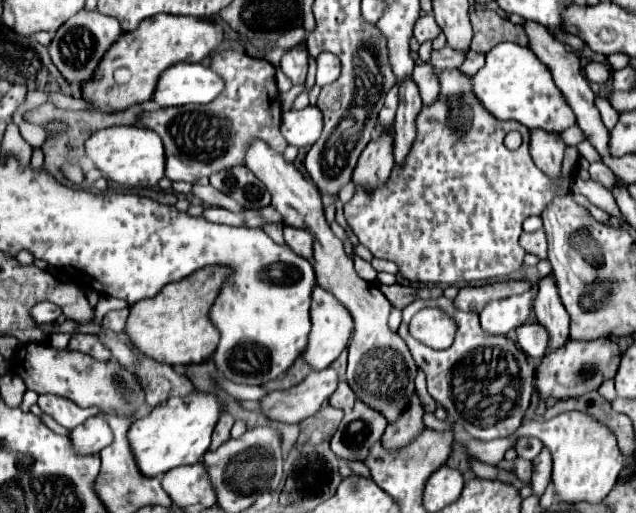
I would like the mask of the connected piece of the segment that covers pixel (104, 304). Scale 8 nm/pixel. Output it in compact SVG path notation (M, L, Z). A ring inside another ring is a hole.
M101 295L97 307L94 308L95 319L93 320L93 324L99 327L107 311L121 309L121 307L125 307L125 305L127 305L127 303L121 301L121 299L115 299L115 297L109 297L109 295Z

